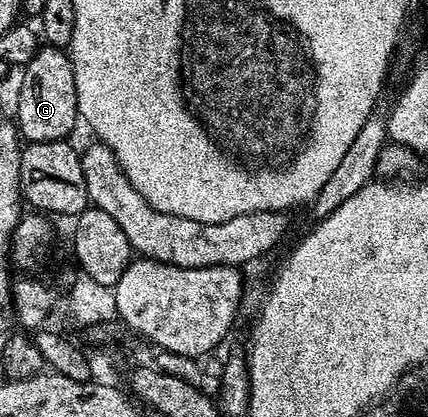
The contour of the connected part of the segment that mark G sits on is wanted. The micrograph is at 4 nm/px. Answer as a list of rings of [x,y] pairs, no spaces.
[[[48,46],[38,47],[35,58],[23,66],[21,89],[17,92],[17,131],[29,142],[55,142],[72,137],[73,127],[79,124],[77,111],[77,91],[75,90],[75,70],[68,51]]]

